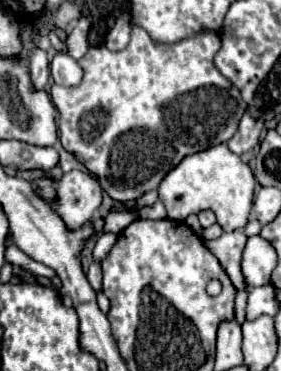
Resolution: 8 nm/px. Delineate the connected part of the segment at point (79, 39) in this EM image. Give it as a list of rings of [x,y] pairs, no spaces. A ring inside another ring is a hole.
[[[81,17],[73,29],[73,33],[67,37],[65,41],[65,51],[73,57],[73,59],[81,59],[85,55],[85,51],[89,49],[87,45],[87,33],[89,33],[89,27],[91,27],[91,21]]]

